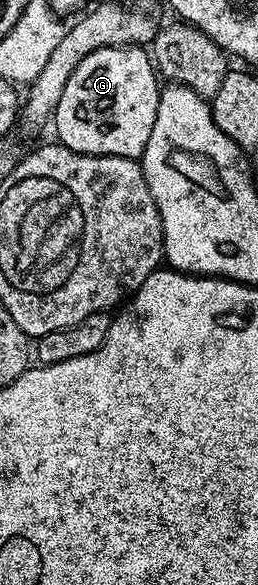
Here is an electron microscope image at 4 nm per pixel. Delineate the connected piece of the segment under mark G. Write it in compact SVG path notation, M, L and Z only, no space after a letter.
M140 46L99 48L74 69L53 114L55 133L147 133L153 129L161 92L159 77L150 54Z

